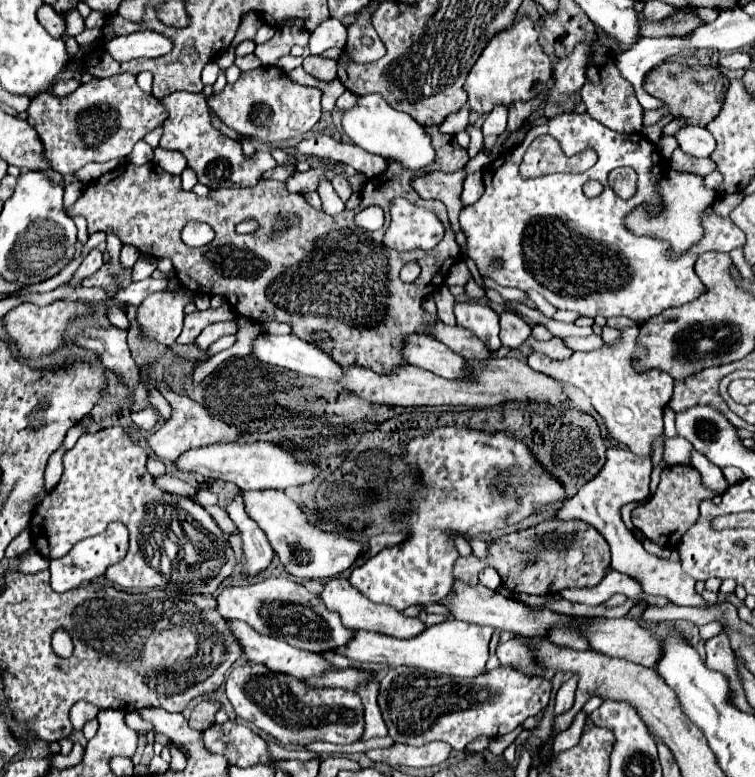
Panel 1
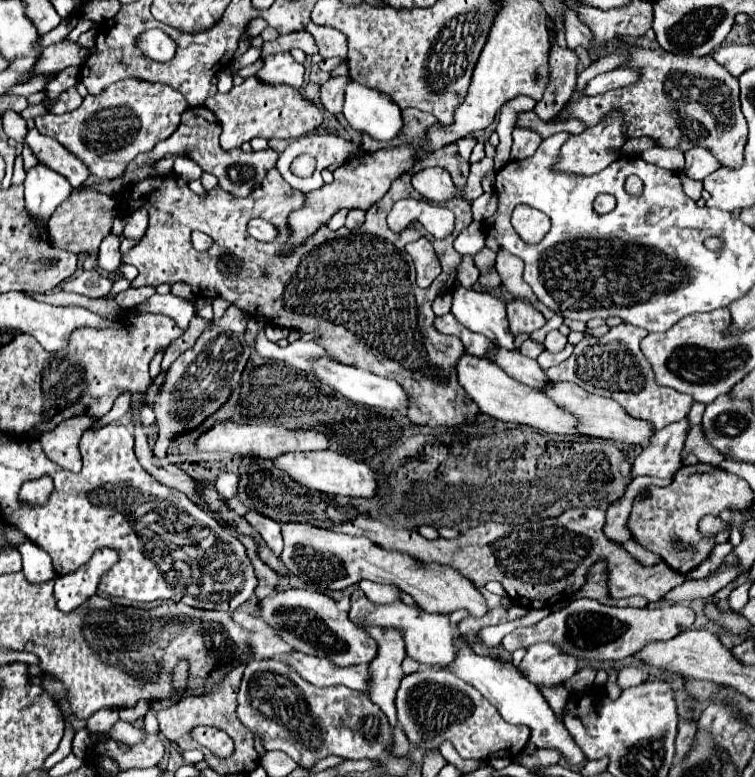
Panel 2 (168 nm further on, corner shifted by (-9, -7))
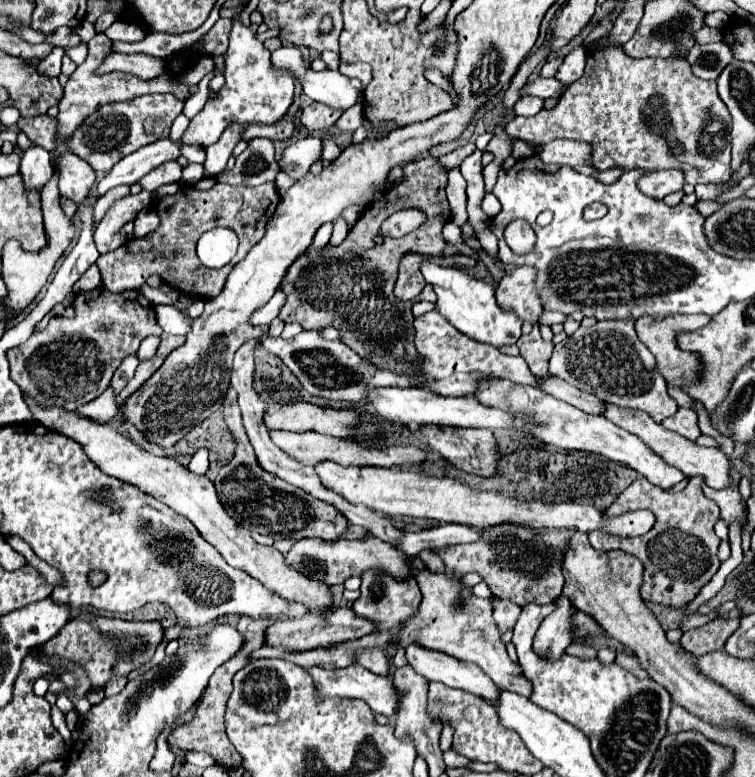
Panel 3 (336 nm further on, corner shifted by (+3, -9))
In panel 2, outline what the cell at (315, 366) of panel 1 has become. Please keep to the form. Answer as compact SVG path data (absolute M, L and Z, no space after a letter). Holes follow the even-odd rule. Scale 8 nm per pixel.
M313 359L313 373L311 373L319 383L331 387L333 391L341 393L345 399L353 401L353 403L361 403L367 407L381 407L381 409L391 409L391 411L405 411L407 403L409 403L409 395L401 389L401 385L393 383L391 379L383 379L377 377L369 371L361 371L357 367L349 367L331 359Z

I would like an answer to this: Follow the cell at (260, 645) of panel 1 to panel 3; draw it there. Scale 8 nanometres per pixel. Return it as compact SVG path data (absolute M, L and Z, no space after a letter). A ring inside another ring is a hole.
M351 665L351 667L345 667L345 669L333 669L333 671L327 671L327 669L321 669L321 667L313 667L313 669L307 669L313 679L315 679L315 685L317 685L317 697L333 697L333 695L339 695L339 697L355 697L355 699L363 699L373 713L381 713L381 715L387 715L387 717L393 717L399 709L399 695L401 691L395 689L393 685L393 679L391 677L381 677L381 675L375 675L371 673L369 669L365 669L363 665Z

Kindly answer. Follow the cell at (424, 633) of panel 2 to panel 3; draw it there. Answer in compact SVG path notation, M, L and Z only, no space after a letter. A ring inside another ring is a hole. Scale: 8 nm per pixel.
M419 645L407 647L407 661L419 675L429 677L429 681L441 681L453 689L465 689L467 693L473 693L493 705L501 695L501 687L493 685L493 681L485 677L485 673L481 673L481 669L477 669L473 663L423 649Z

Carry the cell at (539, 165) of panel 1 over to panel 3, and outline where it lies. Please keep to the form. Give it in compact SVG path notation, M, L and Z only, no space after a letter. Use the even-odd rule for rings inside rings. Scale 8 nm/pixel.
M557 139L547 145L543 145L537 155L545 163L553 165L589 165L589 145L579 143L579 141L569 141L569 139Z

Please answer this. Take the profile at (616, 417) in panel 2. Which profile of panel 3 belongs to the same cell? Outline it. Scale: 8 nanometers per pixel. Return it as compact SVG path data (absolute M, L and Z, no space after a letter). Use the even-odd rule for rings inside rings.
M609 405L609 409L605 411L605 417L609 421L613 421L615 425L623 427L625 431L637 435L641 441L645 441L655 453L659 453L661 457L665 457L665 461L669 465L675 465L677 469L683 471L685 477L703 477L703 481L711 487L711 489L727 489L733 487L733 479L729 477L729 459L723 455L721 449L709 449L709 447L699 447L693 441L665 429L663 425L655 423L647 413L635 411L635 409L621 409L617 405Z

